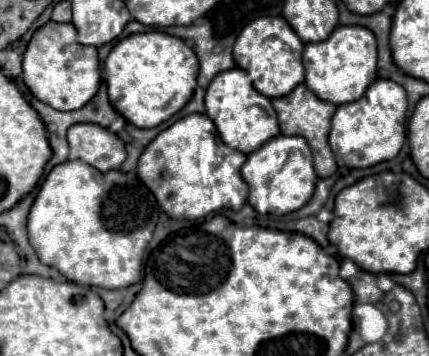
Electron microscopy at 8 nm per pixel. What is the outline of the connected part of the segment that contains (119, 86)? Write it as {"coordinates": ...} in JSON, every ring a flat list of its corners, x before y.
{"coordinates":[[149,31,121,39,105,59,105,81,111,105,135,127,149,129,175,115,197,87,199,61,195,51,179,37]]}

